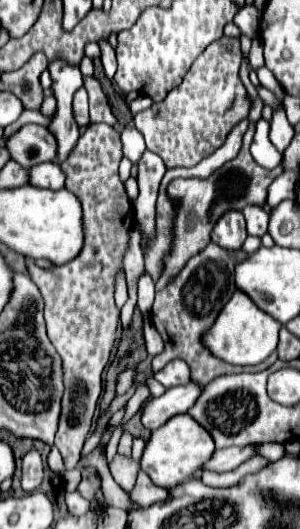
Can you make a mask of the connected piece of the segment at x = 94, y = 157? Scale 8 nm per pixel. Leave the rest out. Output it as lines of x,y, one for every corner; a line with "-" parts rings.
95,123
85,129
85,133
79,137
77,145
73,147
71,155
61,163
63,173
67,175
65,187
69,191
75,191
79,201
83,203
85,213
85,247
79,253
75,261
69,265
63,265
61,271
45,271
35,265
33,259
25,257
27,275
31,281
39,287
43,301
45,301
45,323
47,323
47,335
57,349
57,353
63,359
63,399
61,399
61,417
59,417
59,429
55,435
55,447
63,455
65,467
77,467
81,447
91,431
93,413
97,407
97,399
101,395
101,375
103,369
111,361
111,353
115,349
117,331
119,331
119,315
121,309
115,305
115,277
123,273
123,255
129,247
129,233
133,229
133,205
125,193
125,185
119,179
119,161
123,159
121,153
121,141
119,133
107,125
107,123

